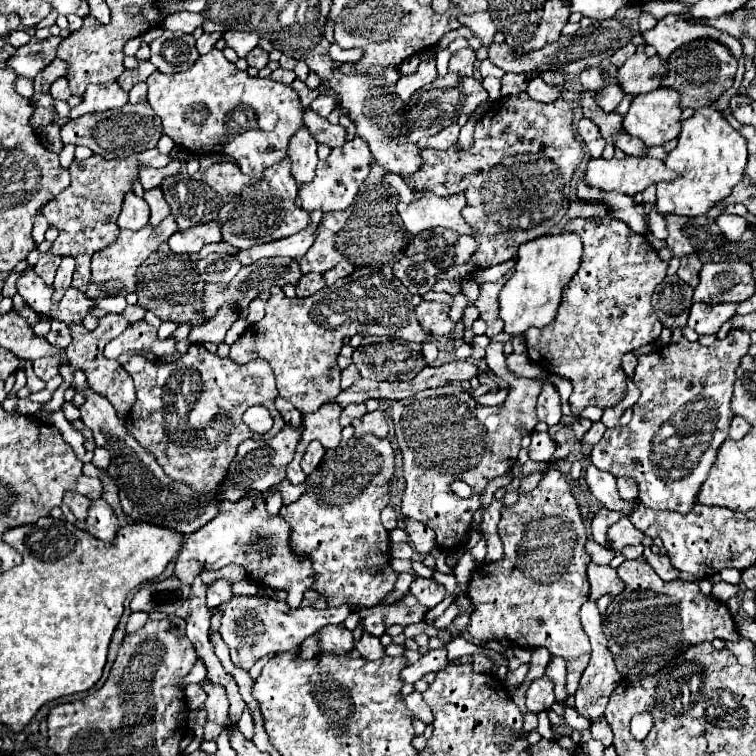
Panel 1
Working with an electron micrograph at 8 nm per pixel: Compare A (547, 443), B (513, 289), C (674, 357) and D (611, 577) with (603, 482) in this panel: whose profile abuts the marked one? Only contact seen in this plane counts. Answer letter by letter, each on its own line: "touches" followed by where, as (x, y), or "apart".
A: apart
B: apart
C: touches (598, 467)
D: apart

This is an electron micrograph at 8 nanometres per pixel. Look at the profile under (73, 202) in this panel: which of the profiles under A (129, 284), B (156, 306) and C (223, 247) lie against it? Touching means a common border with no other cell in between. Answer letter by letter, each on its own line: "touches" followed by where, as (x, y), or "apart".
A: touches (94, 253)
B: apart
C: apart

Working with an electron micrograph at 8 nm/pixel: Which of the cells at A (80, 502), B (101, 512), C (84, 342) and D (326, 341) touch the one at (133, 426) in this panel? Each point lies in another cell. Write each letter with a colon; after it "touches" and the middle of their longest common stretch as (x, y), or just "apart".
A: apart
B: apart
C: touches (134, 387)
D: touches (260, 360)

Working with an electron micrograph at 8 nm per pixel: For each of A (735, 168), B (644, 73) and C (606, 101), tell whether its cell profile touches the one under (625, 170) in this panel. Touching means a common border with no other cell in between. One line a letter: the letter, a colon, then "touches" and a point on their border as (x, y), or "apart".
A: touches (668, 168)
B: apart
C: apart

